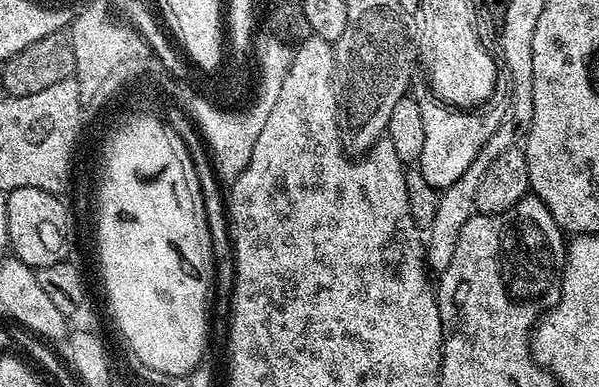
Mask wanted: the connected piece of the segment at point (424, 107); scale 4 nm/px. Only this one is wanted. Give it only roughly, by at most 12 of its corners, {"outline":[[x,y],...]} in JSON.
{"outline":[[507,85],[471,112],[415,95],[418,169],[443,192],[506,116]]}

